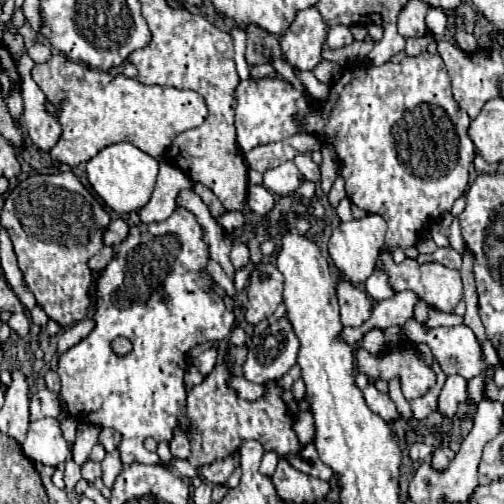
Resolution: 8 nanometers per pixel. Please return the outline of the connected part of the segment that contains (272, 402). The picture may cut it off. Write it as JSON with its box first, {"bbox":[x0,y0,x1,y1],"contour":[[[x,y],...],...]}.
{"bbox":[186,364,302,468],"contour":[[[218,364],[214,372],[210,372],[200,386],[194,386],[188,392],[186,416],[190,420],[188,440],[192,444],[188,462],[192,466],[202,468],[204,464],[220,460],[230,452],[238,450],[238,446],[244,440],[258,440],[264,446],[264,450],[274,450],[280,456],[302,450],[296,434],[292,432],[292,416],[288,416],[286,404],[280,398],[282,390],[274,382],[268,382],[268,392],[260,400],[246,402],[226,386],[228,378],[230,372],[226,364]]]}

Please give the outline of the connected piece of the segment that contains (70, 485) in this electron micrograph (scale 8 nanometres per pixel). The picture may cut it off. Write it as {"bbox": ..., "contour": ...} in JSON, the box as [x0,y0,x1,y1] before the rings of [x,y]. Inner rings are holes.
{"bbox":[64,460,80,492],"contour":[[[74,460],[66,462],[66,474],[64,474],[64,482],[66,482],[66,492],[72,492],[76,482],[80,480],[80,466]]]}

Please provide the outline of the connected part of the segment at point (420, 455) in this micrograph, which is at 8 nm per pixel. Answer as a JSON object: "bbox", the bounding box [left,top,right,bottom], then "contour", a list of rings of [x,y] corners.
{"bbox":[410,442,434,460],"contour":[[[416,442],[416,444],[412,444],[412,448],[410,448],[410,458],[412,458],[412,460],[424,460],[430,452],[434,452],[434,446],[426,446],[426,444],[422,444],[422,442]]]}

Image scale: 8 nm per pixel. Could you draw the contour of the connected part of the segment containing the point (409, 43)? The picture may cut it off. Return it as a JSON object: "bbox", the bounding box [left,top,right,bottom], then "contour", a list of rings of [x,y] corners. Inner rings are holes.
{"bbox":[406,36,434,56],"contour":[[[422,36],[422,38],[408,38],[406,40],[406,56],[418,56],[422,52],[426,52],[426,46],[432,42],[434,38],[432,36]]]}

